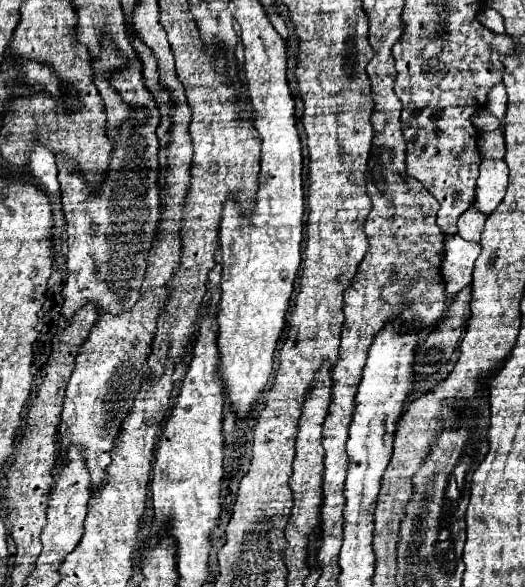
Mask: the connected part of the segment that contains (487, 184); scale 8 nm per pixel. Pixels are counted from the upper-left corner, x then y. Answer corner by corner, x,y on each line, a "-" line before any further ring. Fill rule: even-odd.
503,159
481,161
481,173
477,179
474,203
484,215
489,216
503,201
507,191
507,177
509,169

